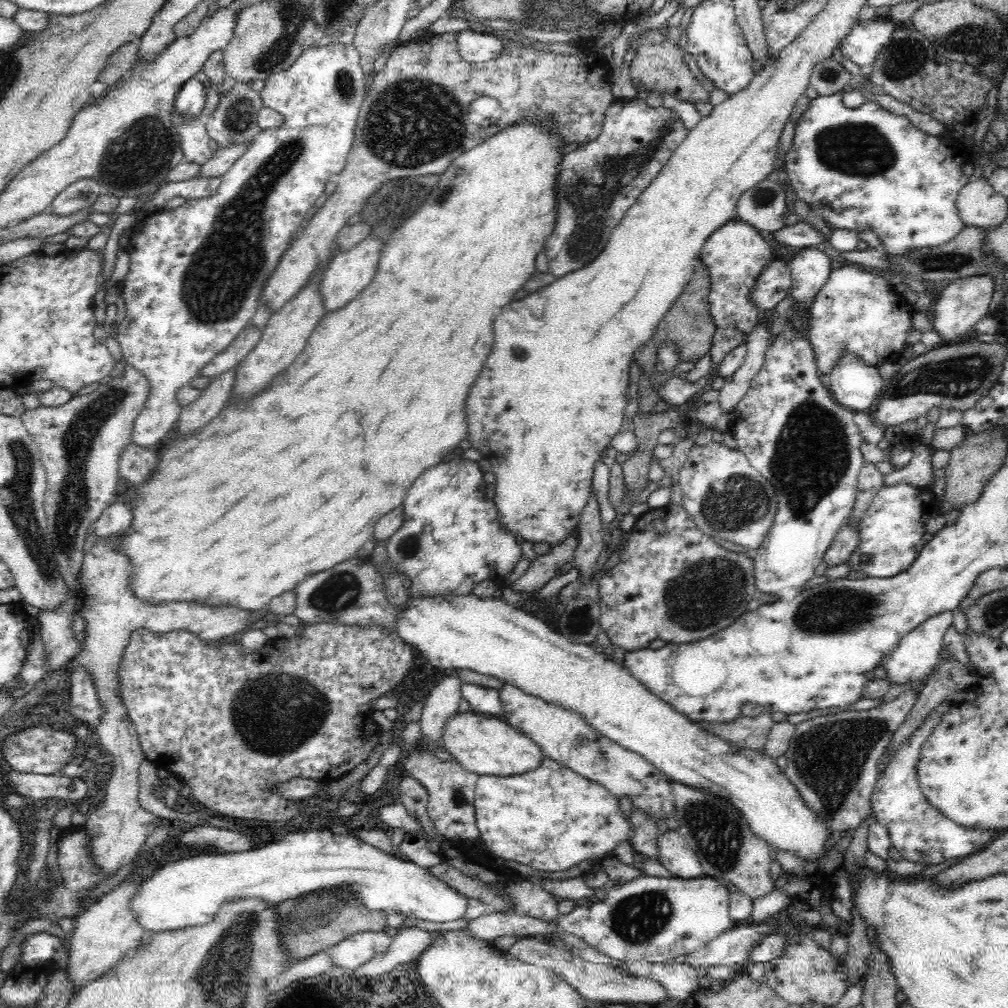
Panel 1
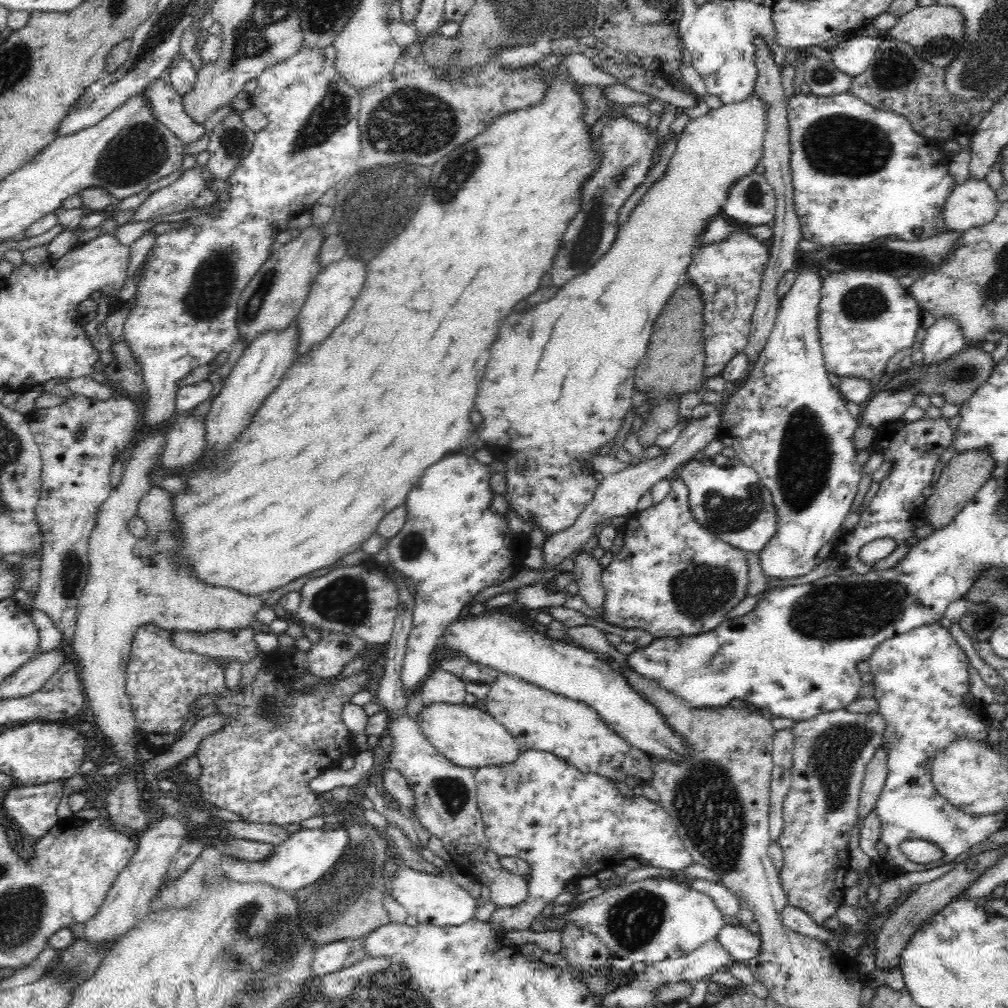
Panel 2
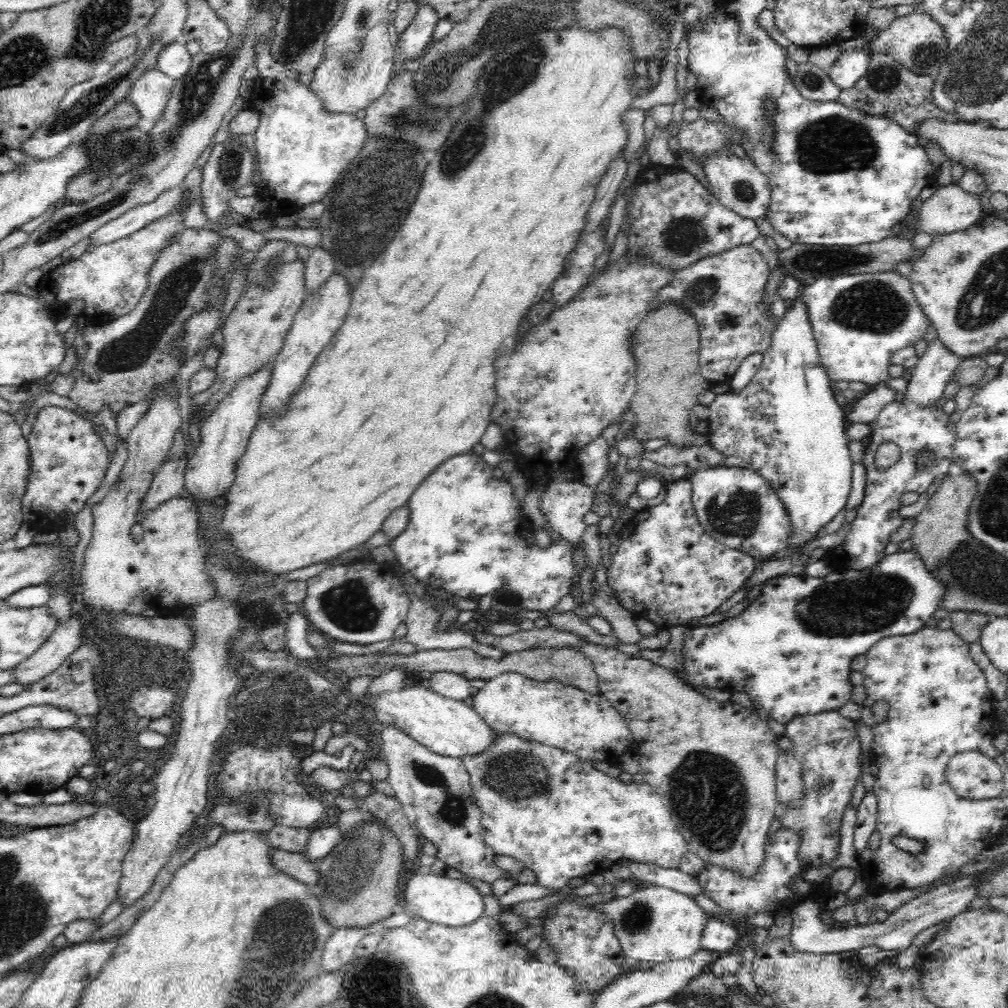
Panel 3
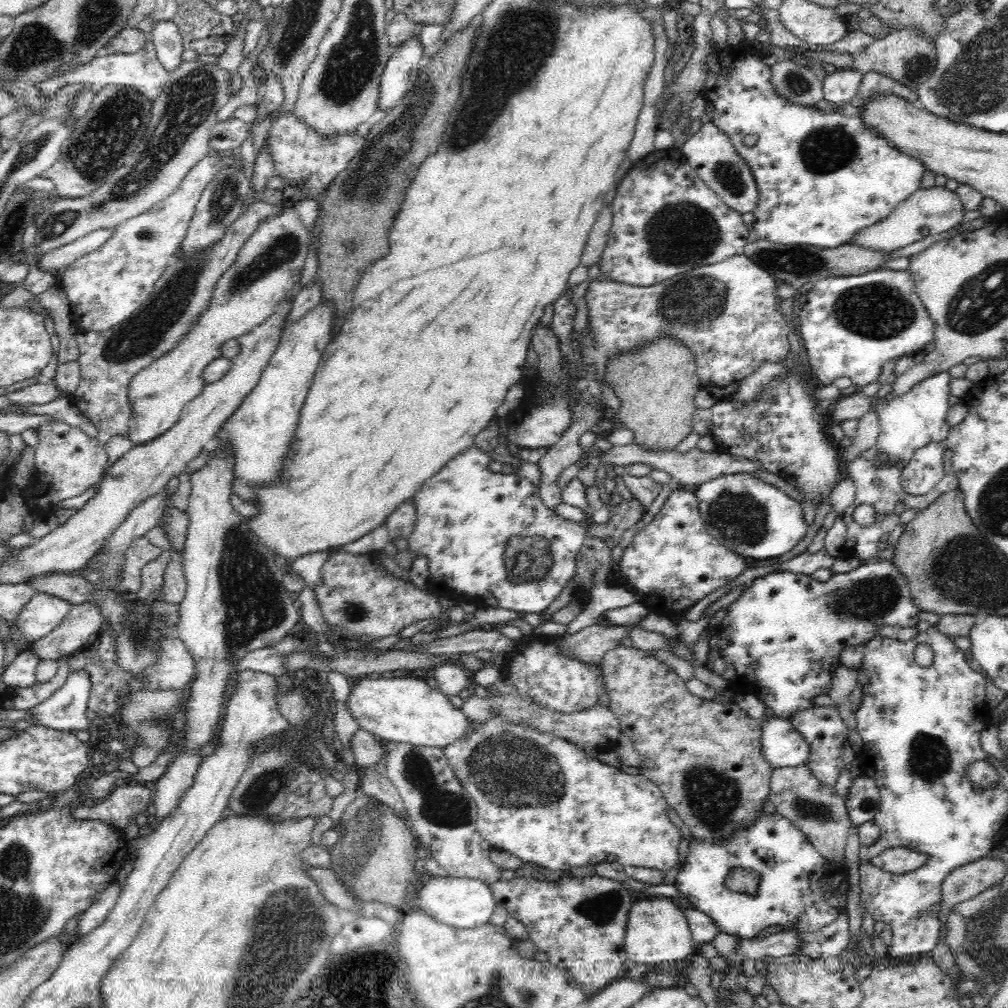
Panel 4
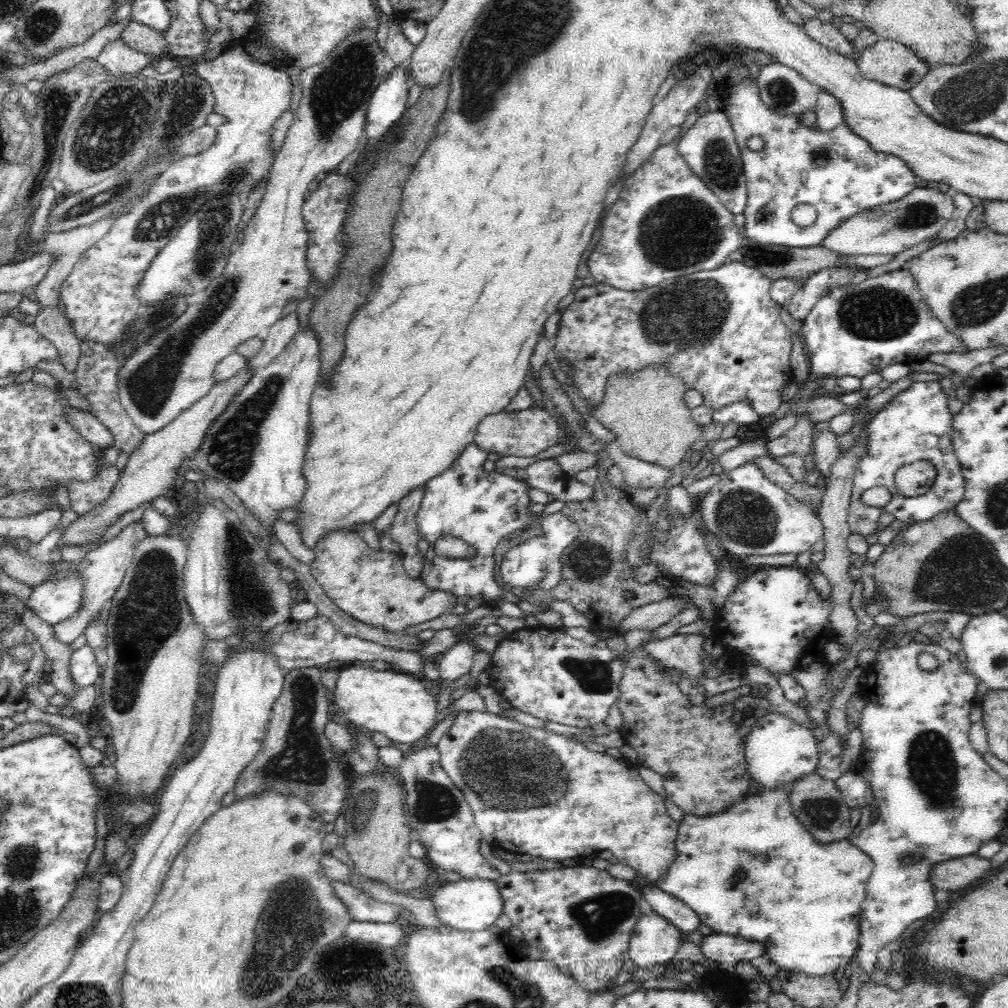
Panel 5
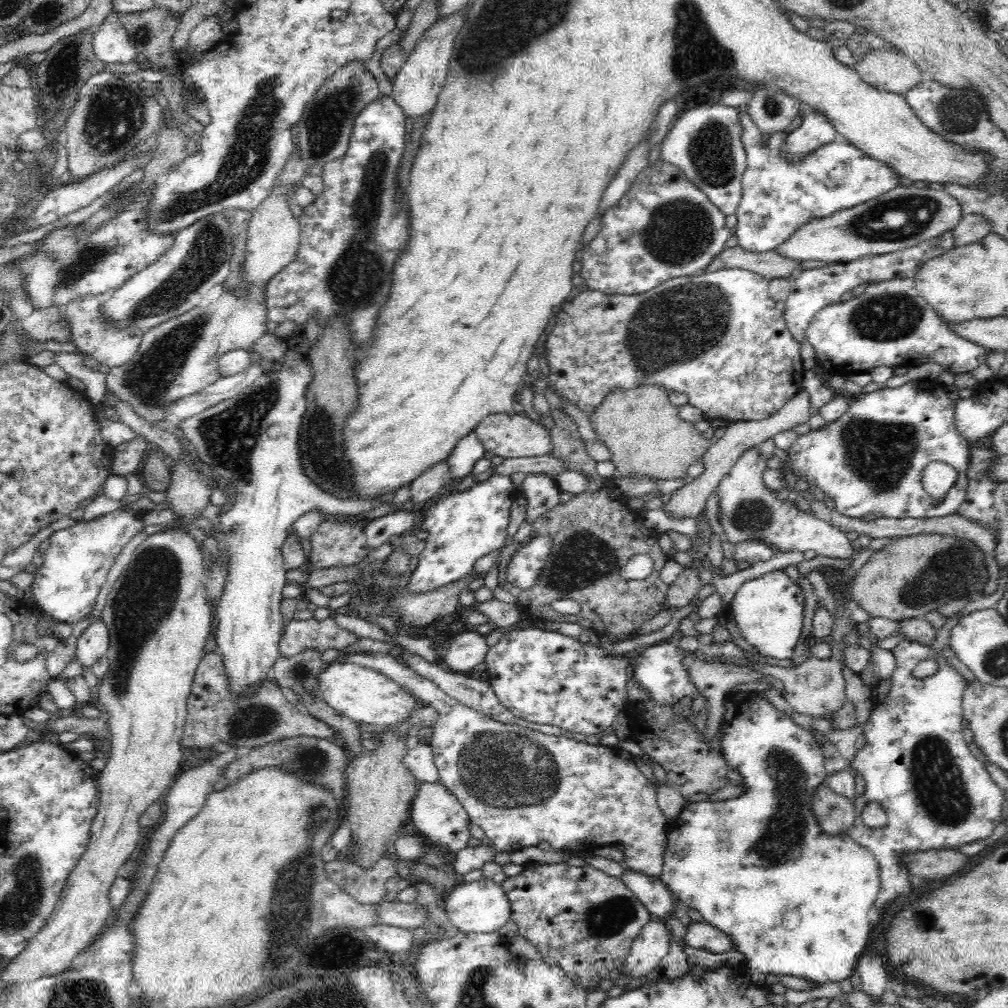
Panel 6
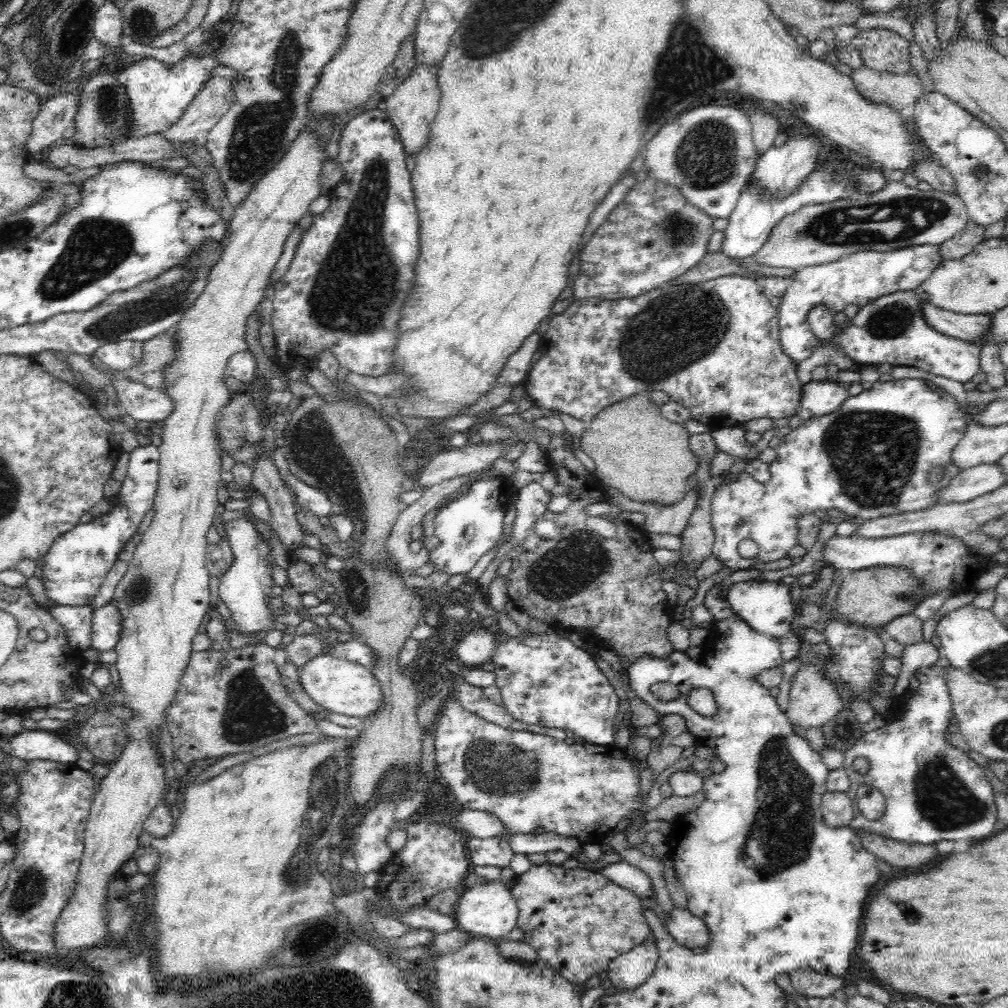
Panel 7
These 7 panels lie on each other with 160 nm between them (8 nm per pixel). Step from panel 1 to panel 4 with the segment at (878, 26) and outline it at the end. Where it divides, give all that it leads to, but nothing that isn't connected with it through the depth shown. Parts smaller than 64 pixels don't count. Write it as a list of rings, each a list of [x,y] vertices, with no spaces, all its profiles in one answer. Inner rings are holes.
[[[839,69],[836,73],[826,75],[822,80],[822,99],[826,99],[834,111],[842,109],[851,101],[858,92],[863,76],[854,69]]]

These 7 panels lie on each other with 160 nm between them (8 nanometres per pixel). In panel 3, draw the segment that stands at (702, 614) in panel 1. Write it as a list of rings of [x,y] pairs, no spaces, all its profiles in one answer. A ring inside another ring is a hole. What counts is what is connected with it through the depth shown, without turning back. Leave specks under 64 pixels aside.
[[[687,476],[678,478],[677,481],[666,486],[666,499],[662,504],[658,504],[658,506],[654,506],[654,508],[645,508],[632,516],[619,532],[619,547],[617,552],[613,554],[611,566],[607,569],[608,584],[610,588],[614,590],[615,597],[619,603],[626,610],[630,611],[636,618],[639,617],[652,620],[652,622],[656,624],[657,628],[661,630],[672,628],[672,626],[685,626],[686,628],[692,627],[692,625],[690,625],[690,620],[692,620],[692,618],[700,618],[700,616],[713,614],[714,610],[716,610],[722,602],[728,600],[734,592],[740,590],[740,586],[746,582],[747,578],[752,574],[752,571],[758,564],[755,557],[743,553],[742,551],[727,547],[721,542],[718,542],[715,538],[712,538],[712,535],[709,535],[703,529],[692,503],[692,491],[692,483],[689,481]]]

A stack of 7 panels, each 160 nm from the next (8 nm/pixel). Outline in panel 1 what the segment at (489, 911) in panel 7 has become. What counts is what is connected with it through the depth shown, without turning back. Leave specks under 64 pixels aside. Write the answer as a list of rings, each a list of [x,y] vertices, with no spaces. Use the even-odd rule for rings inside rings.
[[[329,825],[321,829],[308,828],[290,832],[284,837],[269,841],[263,848],[248,852],[225,854],[200,854],[188,860],[178,860],[174,864],[166,864],[158,868],[148,877],[132,897],[132,911],[144,930],[160,932],[160,930],[178,930],[186,926],[200,926],[210,922],[216,916],[216,910],[223,903],[240,898],[262,898],[272,905],[298,898],[302,894],[332,888],[332,886],[349,887],[358,901],[368,910],[393,910],[398,914],[406,914],[412,920],[428,920],[428,922],[452,922],[466,916],[469,898],[436,878],[428,870],[418,867],[415,862],[406,861],[398,855],[390,855],[377,850],[368,843],[360,841],[354,835],[337,831],[332,833]]]

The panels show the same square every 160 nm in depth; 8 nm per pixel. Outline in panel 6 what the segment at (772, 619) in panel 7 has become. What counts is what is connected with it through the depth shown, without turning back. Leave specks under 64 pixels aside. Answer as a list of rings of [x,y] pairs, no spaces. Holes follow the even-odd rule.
[[[783,569],[765,573],[742,583],[733,597],[732,604],[734,618],[746,643],[754,646],[762,656],[772,656],[776,660],[792,658],[802,630],[802,608],[802,588],[792,583]]]

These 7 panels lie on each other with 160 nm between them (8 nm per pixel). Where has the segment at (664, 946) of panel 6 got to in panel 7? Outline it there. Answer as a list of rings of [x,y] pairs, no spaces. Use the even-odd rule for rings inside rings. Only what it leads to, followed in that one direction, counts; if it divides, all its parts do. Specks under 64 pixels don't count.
[[[648,938],[642,944],[608,962],[607,980],[611,986],[616,987],[616,990],[630,992],[647,982],[656,962],[658,962],[658,949],[654,945],[654,940]]]

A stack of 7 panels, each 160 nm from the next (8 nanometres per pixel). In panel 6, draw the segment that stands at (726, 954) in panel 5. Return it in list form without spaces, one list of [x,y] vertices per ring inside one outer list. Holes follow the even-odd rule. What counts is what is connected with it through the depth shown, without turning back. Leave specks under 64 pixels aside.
[[[691,921],[684,932],[684,945],[700,950],[708,950],[712,954],[718,952],[730,952],[732,950],[732,941],[726,937],[721,930],[714,928],[706,921]]]

